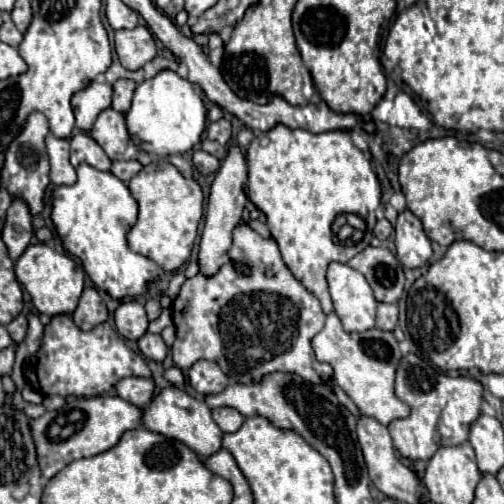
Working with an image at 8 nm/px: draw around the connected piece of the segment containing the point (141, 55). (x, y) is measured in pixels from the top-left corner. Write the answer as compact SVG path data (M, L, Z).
M146 26L118 30L114 38L114 48L120 64L128 70L138 70L156 56L156 42Z

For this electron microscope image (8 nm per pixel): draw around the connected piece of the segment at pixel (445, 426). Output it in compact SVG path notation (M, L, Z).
M416 354L402 356L396 368L396 396L410 406L410 416L390 422L388 430L394 448L404 458L430 460L438 448L466 442L470 424L480 416L480 406L484 402L482 390L482 384L474 378L452 378Z

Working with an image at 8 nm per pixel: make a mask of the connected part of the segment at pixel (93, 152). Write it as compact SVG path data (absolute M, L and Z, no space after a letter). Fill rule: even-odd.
M78 132L70 138L70 144L72 144L72 150L76 152L76 156L90 164L92 168L96 170L110 170L112 166L112 160L106 156L106 152L84 132Z

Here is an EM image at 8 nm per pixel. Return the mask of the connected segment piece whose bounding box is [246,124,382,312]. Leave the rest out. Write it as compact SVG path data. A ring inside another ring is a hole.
M276 124L268 132L260 132L246 148L248 158L248 182L246 183L247 196L260 208L266 216L268 230L272 238L278 242L282 258L286 266L292 270L294 278L304 284L306 290L310 290L322 304L324 312L332 312L332 300L328 294L326 284L326 268L332 260L336 262L348 262L352 256L362 252L368 246L368 240L372 238L370 232L376 224L376 208L381 206L381 183L378 180L370 162L364 158L364 154L352 144L350 134L346 130L330 130L312 134L308 130L292 130L284 124ZM342 214L356 214L366 222L366 234L364 240L358 244L350 242L348 246L344 242L336 240L336 234L332 230L334 222Z

